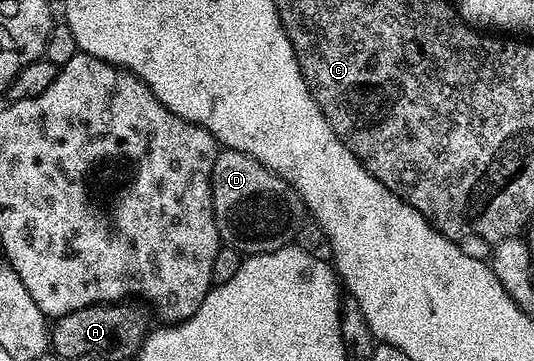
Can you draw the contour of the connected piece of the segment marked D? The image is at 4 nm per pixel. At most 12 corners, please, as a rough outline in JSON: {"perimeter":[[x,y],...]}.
{"perimeter":[[245,152],[211,173],[220,239],[247,256],[292,245],[303,199]]}

